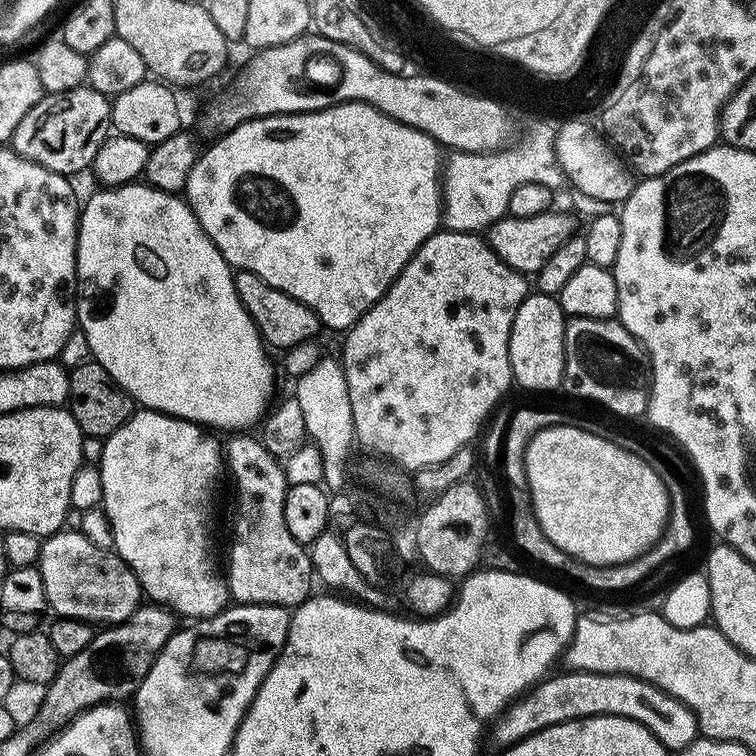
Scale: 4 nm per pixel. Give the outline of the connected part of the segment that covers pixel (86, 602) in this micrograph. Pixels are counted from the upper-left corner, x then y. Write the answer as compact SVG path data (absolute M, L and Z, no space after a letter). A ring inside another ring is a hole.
M61 530L47 537L40 545L38 567L42 574L42 586L46 586L48 608L56 611L57 617L69 616L75 620L87 620L96 626L121 624L135 614L142 604L140 583L128 569L128 565L116 555L115 551L99 548L88 536L80 532Z

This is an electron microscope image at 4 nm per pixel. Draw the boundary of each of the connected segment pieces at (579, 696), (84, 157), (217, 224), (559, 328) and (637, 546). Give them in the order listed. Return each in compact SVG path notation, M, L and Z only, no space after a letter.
M581 668L563 671L545 676L539 684L529 688L520 699L513 700L496 717L491 728L493 727L492 740L497 744L497 749L511 748L519 740L525 740L538 730L591 716L630 718L646 726L646 730L655 734L662 746L669 750L689 748L698 738L696 715L682 701L675 700L669 692L663 692L650 682L621 672L600 674Z
M81 86L65 92L49 92L40 97L38 103L28 111L26 118L22 118L22 122L18 122L18 130L14 130L10 147L22 158L38 162L38 166L46 166L46 170L72 178L75 177L75 172L87 173L91 169L102 142L110 135L111 128L111 99L98 90L90 86Z
M336 104L333 108L323 108L321 112L291 112L285 116L263 116L257 120L247 120L236 128L213 139L209 148L201 151L186 189L188 205L198 218L202 230L218 246L218 250L233 269L252 272L262 282L290 294L298 302L310 306L318 314L325 329L347 330L355 326L362 317L386 294L388 287L398 278L398 274L410 262L410 258L427 240L437 232L442 224L442 153L441 145L426 134L416 132L410 126L382 114L369 104Z
M533 291L518 306L518 314L514 314L514 326L510 330L510 366L512 379L517 385L529 388L532 392L552 392L559 389L564 383L564 325L566 317L560 309L557 297L547 296L538 291Z
M561 422L555 424L553 428L547 428L538 434L534 434L534 438L528 444L528 449L524 455L524 466L526 468L526 478L528 479L527 495L530 497L535 523L542 526L546 538L550 538L550 542L554 542L554 546L558 546L575 560L581 560L583 564L594 564L597 566L625 564L627 560L633 560L636 556L641 556L642 553L649 551L656 543L656 539L663 534L664 526L669 521L670 499L662 478L658 478L656 471L641 456L635 456L634 453L626 450L615 439L607 440L606 437L599 436L596 432L587 432L584 428L575 428L572 424Z

